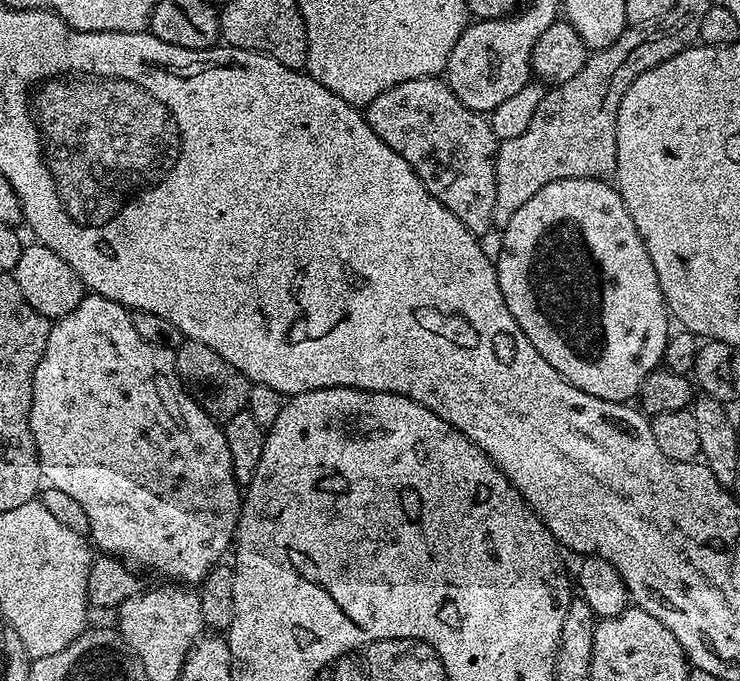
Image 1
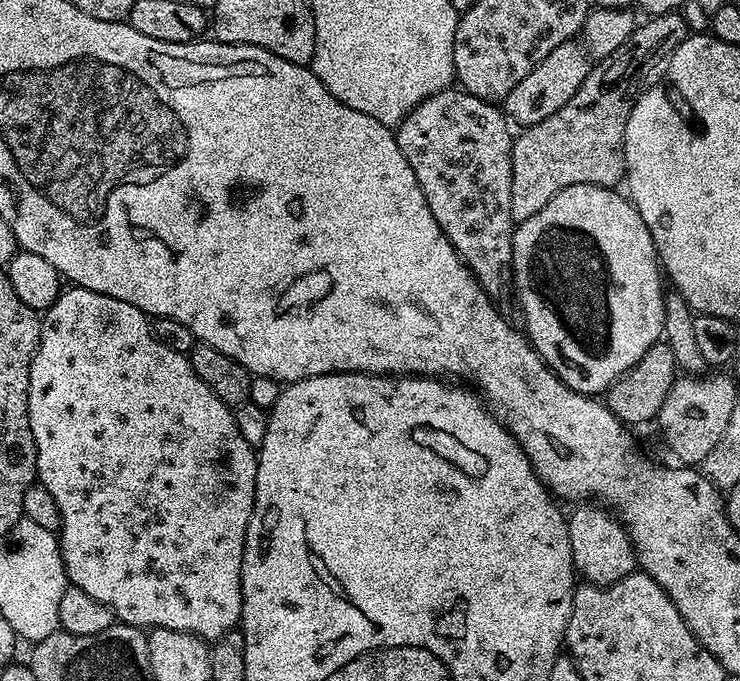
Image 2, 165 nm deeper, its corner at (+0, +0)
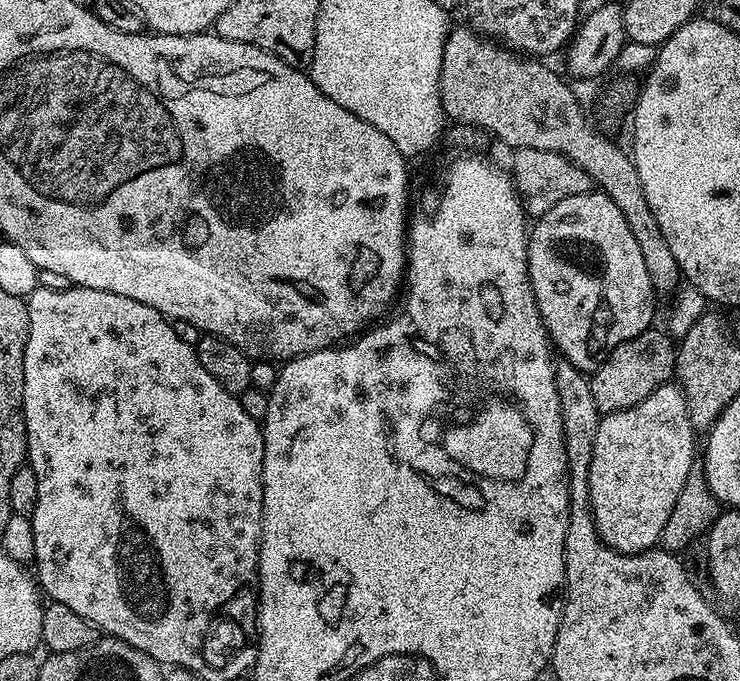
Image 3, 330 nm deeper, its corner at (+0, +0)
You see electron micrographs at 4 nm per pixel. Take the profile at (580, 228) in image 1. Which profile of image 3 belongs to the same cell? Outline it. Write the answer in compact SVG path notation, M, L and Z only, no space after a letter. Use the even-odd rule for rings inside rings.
M593 190L586 194L578 194L574 198L562 198L562 202L558 202L558 206L554 206L554 210L550 210L545 216L539 217L531 225L528 239L528 277L532 282L532 293L536 299L540 317L548 331L548 339L552 341L555 351L559 355L561 352L564 355L561 357L582 373L591 374L595 372L598 365L619 344L653 327L655 320L652 319L656 316L658 297L656 291L652 289L650 270L646 270L646 261L642 259L642 249L638 247L638 238L634 238L634 234L630 234L630 226L626 226L626 218L622 218L622 210L618 210L618 206L614 206L614 202L610 202L608 195L602 191Z

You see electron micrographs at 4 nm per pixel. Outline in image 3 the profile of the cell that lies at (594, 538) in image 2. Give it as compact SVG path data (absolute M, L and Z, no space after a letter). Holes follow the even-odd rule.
M669 382L658 386L658 390L654 390L654 394L650 394L650 398L642 398L642 402L638 402L638 406L630 406L630 410L618 410L617 412L607 413L601 419L598 426L598 438L594 438L594 458L588 467L588 481L590 482L590 506L592 507L592 517L596 523L596 529L600 535L600 541L606 546L610 546L614 550L618 550L627 556L633 556L639 552L646 552L650 548L657 547L660 543L660 535L666 527L666 522L673 513L675 503L678 502L678 496L682 493L682 488L686 485L687 475L690 474L694 467L694 461L698 456L698 440L696 444L697 433L694 431L690 422L690 414L686 410L686 398L681 390L679 383Z

